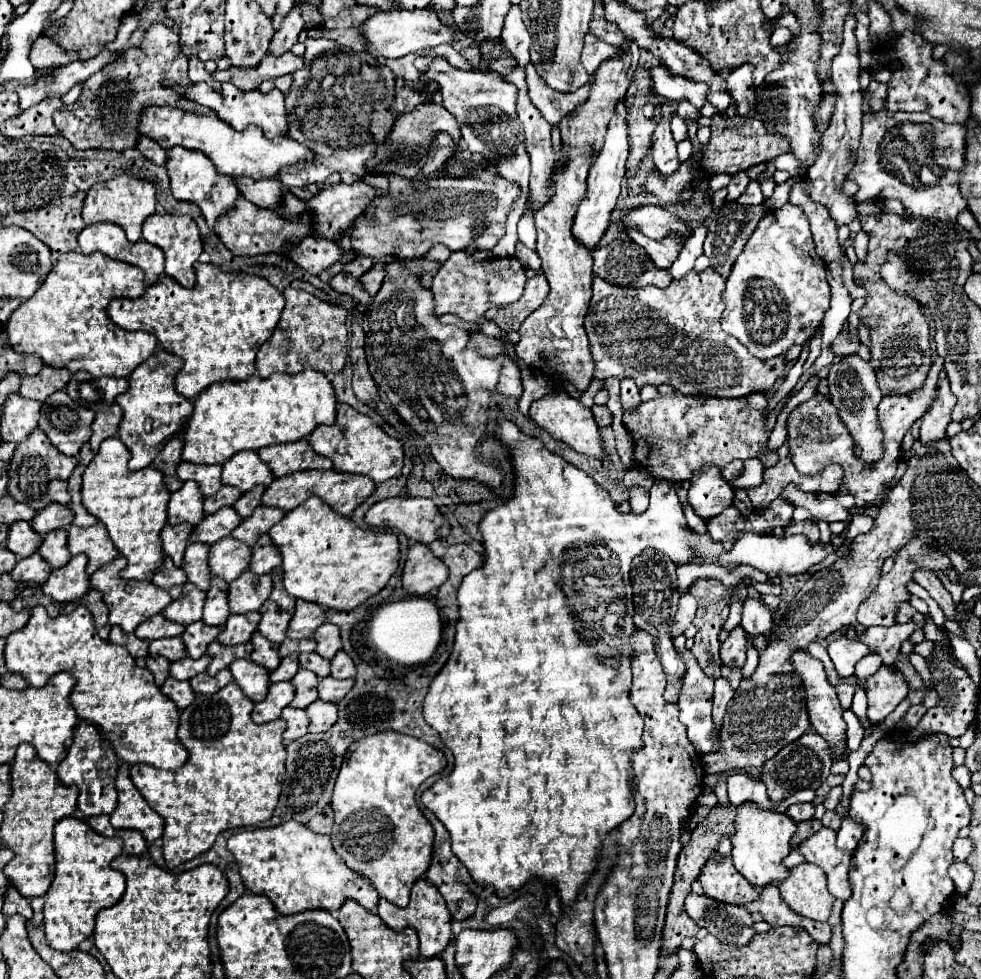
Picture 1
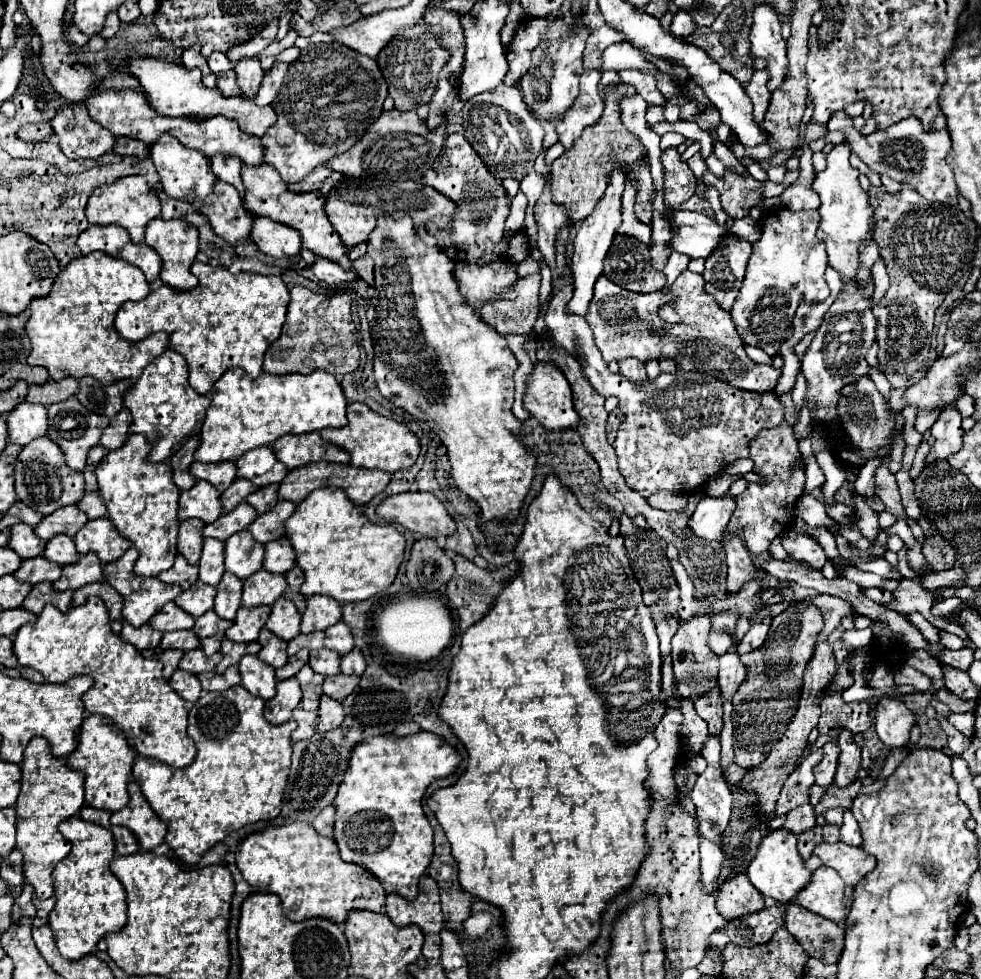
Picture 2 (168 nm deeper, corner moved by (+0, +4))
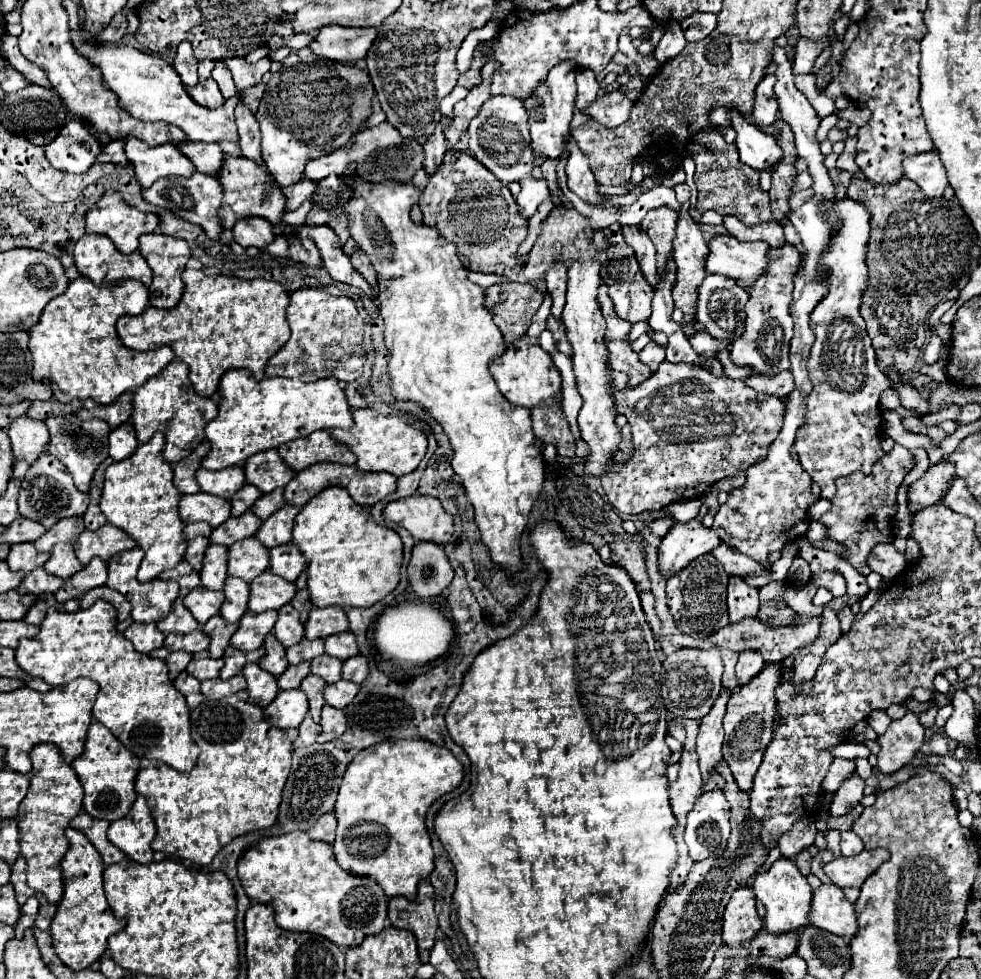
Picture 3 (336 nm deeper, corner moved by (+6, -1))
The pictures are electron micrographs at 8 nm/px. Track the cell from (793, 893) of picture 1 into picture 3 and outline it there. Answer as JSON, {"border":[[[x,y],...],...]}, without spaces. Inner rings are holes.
{"border":[[[823,884],[819,890],[815,890],[811,924],[843,938],[853,938],[859,928],[855,906],[847,902],[843,890],[833,884]]]}

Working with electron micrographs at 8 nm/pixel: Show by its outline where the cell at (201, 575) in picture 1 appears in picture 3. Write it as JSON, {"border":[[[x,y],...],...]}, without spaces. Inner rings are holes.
{"border":[[[211,544],[209,554],[205,554],[203,570],[201,570],[201,584],[207,590],[223,590],[227,578],[227,552],[229,548]]]}

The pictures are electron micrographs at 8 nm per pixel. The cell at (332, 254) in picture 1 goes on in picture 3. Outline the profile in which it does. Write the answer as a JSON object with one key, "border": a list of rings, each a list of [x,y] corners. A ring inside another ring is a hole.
{"border":[[[259,216],[241,218],[233,226],[233,240],[243,248],[251,248],[251,246],[263,248],[275,238],[271,234],[271,228],[273,226],[265,218],[259,218]]]}

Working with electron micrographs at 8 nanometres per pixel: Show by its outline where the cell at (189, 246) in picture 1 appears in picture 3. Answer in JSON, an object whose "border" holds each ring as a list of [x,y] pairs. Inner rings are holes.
{"border":[[[143,234],[139,238],[139,254],[147,260],[149,268],[153,270],[153,282],[149,286],[149,304],[169,310],[175,308],[183,296],[183,282],[181,282],[181,272],[185,270],[185,264],[191,256],[189,246],[185,240],[173,238],[173,236],[165,236],[165,234]]]}

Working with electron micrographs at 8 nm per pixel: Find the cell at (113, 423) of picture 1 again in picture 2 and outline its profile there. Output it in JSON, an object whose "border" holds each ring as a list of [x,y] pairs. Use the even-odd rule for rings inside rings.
{"border":[[[123,407],[107,425],[107,429],[101,435],[99,445],[103,445],[105,449],[117,449],[119,445],[123,445],[127,433],[129,433],[129,423],[131,423],[131,413],[127,407]]]}

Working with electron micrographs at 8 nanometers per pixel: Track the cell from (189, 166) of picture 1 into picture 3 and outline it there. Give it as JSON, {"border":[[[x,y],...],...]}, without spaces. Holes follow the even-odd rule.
{"border":[[[125,136],[125,154],[129,158],[129,162],[133,164],[135,168],[135,176],[139,180],[139,184],[143,188],[149,188],[155,180],[159,178],[165,178],[165,176],[191,176],[195,172],[195,166],[191,164],[191,160],[187,156],[183,156],[179,152],[179,148],[175,144],[163,144],[163,146],[145,146],[145,142],[133,138],[133,136]]]}

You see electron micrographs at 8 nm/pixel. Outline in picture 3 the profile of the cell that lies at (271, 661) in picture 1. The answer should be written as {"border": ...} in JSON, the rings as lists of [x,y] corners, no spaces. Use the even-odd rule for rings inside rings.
{"border":[[[269,634],[269,638],[265,638],[265,656],[259,660],[259,666],[267,672],[271,672],[273,676],[281,676],[289,662],[287,662],[287,656],[285,656],[285,648],[277,642],[277,638],[273,634]]]}

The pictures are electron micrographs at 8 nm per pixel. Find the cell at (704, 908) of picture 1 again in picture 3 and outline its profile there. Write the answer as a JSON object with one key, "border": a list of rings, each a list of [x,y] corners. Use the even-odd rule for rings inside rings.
{"border":[[[761,930],[761,934],[757,934],[757,938],[753,942],[749,942],[749,950],[751,950],[751,958],[757,956],[771,956],[771,958],[787,958],[791,954],[795,954],[799,944],[799,934],[769,934],[767,930]]]}

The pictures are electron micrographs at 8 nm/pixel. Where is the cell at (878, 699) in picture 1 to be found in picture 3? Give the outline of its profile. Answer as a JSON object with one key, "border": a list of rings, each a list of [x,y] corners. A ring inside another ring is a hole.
{"border":[[[913,712],[901,720],[893,720],[887,732],[879,738],[881,752],[877,754],[877,768],[883,774],[893,774],[909,764],[925,742],[925,730]]]}

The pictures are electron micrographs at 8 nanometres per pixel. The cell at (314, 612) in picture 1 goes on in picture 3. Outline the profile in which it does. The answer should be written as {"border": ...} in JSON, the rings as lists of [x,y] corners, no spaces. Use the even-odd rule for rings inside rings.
{"border":[[[337,606],[313,608],[305,624],[305,638],[307,640],[327,638],[331,634],[339,634],[347,630],[349,630],[349,620],[343,608],[337,608]]]}

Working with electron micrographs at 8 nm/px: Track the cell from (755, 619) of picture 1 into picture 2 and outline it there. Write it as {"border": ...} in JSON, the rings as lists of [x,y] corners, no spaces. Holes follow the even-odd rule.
{"border":[[[765,623],[753,625],[753,627],[745,633],[745,637],[741,639],[741,643],[737,645],[737,651],[743,655],[743,653],[747,653],[747,651],[751,651],[751,649],[757,649],[757,647],[763,645],[763,641],[767,639],[767,631],[769,631],[769,625],[765,625]]]}

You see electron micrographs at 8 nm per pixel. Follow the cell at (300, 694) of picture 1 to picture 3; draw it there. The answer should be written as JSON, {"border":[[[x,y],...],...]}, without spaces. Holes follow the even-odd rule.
{"border":[[[309,674],[309,678],[305,678],[305,682],[301,682],[301,690],[307,694],[309,698],[309,714],[315,722],[319,722],[319,716],[321,716],[321,708],[325,704],[325,698],[323,698],[323,690],[325,690],[327,682],[319,676],[313,676]]]}

